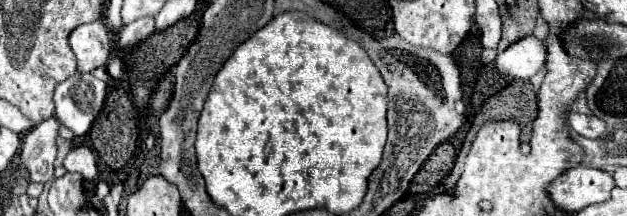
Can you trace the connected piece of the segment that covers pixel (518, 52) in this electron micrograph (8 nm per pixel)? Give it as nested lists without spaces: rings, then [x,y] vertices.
[[[527,35],[497,57],[497,69],[509,79],[531,79],[545,63],[547,51],[539,39]]]

